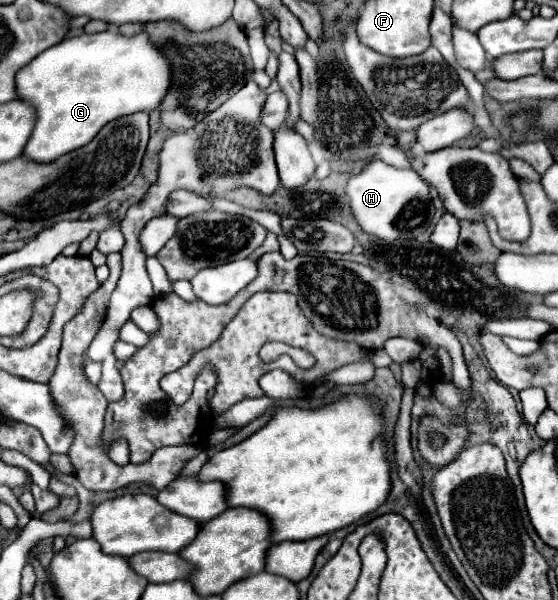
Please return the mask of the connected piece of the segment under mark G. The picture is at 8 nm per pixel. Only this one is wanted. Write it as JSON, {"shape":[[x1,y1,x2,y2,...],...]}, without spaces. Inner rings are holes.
{"shape":[[102,31,68,37,34,57,16,73,16,97,30,103,36,111,36,125,22,155,34,163,52,163,58,157,88,145,106,123,136,111,156,109,164,91,168,91,168,63,164,63,164,55,148,43,148,35,124,37,116,31]]}

